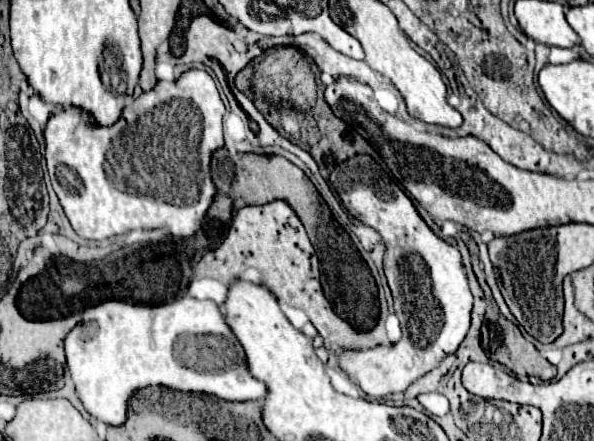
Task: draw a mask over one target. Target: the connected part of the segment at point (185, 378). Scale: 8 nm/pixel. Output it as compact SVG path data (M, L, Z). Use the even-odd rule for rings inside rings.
M190 295L164 305L140 305L130 301L102 301L84 309L82 321L68 333L64 339L68 369L76 385L76 393L84 403L86 411L96 419L102 419L108 425L120 425L126 419L126 401L128 397L142 387L166 385L178 391L196 391L212 393L226 401L248 401L264 397L264 383L248 375L244 367L244 351L230 327L224 323L224 317L214 301L200 301Z

